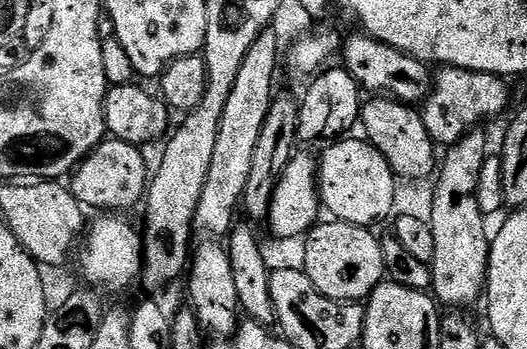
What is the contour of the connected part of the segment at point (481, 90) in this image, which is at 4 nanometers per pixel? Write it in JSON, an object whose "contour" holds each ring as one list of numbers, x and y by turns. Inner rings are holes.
{"contour":[[441,67,435,73,432,91,422,104,424,125,430,138,440,146,451,146,473,131,483,120,500,116,508,108,508,88,501,77,465,68]]}

